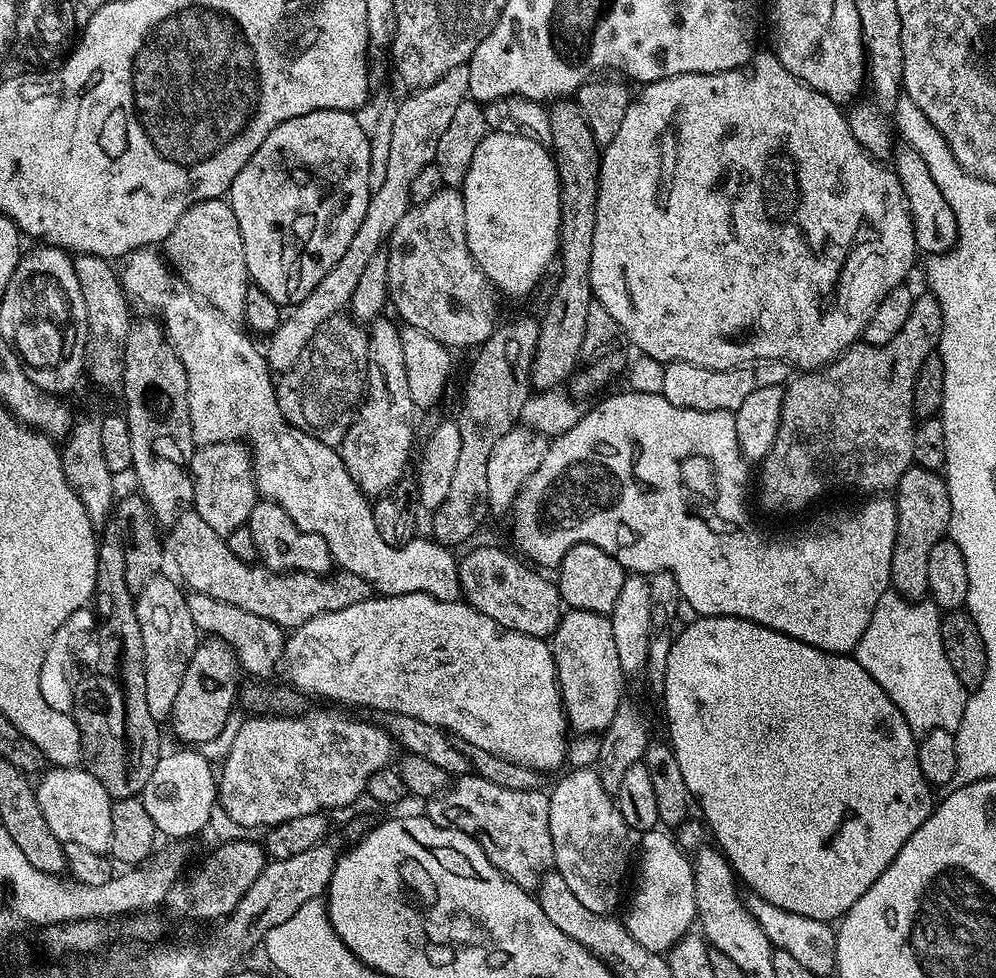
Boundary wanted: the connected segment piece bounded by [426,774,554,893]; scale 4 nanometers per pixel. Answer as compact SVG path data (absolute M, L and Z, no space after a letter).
M467 774L455 777L449 787L438 796L427 801L426 815L434 826L453 828L467 836L473 836L482 846L486 858L506 878L510 878L527 892L535 893L539 889L542 878L546 873L553 871L554 846L550 838L550 802L549 793L544 790L512 790L497 783L487 781L477 774Z

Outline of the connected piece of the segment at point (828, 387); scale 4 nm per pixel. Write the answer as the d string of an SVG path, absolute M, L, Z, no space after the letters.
M921 291L913 299L910 306L910 318L906 318L906 323L902 325L902 330L890 338L890 342L885 344L866 344L857 342L851 348L833 360L831 364L825 364L822 368L815 370L804 370L799 373L800 377L789 379L784 388L784 401L782 402L782 414L780 415L780 425L778 434L774 438L774 446L770 446L768 453L764 455L760 468L760 504L768 512L800 512L803 508L808 508L824 491L828 484L832 488L857 488L864 494L888 494L895 489L896 484L906 474L906 470L913 467L912 455L914 454L914 417L912 414L912 403L914 402L914 378L918 378L918 366L926 362L926 358L937 351L942 334L942 306L938 298L931 292Z

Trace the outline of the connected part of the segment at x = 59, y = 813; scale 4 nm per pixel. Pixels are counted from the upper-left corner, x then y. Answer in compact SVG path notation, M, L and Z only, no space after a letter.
M52 766L39 780L35 785L36 801L38 806L42 806L46 823L60 843L65 845L74 842L78 846L86 846L86 850L107 853L110 849L110 810L113 799L106 794L106 786L102 786L102 782L98 782L98 778L94 778L94 774L87 772L83 766Z

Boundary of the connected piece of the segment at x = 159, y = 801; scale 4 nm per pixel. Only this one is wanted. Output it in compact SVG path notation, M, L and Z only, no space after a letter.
M180 748L169 758L162 756L140 793L157 833L170 838L188 838L204 829L218 802L218 778L213 763L201 751Z

